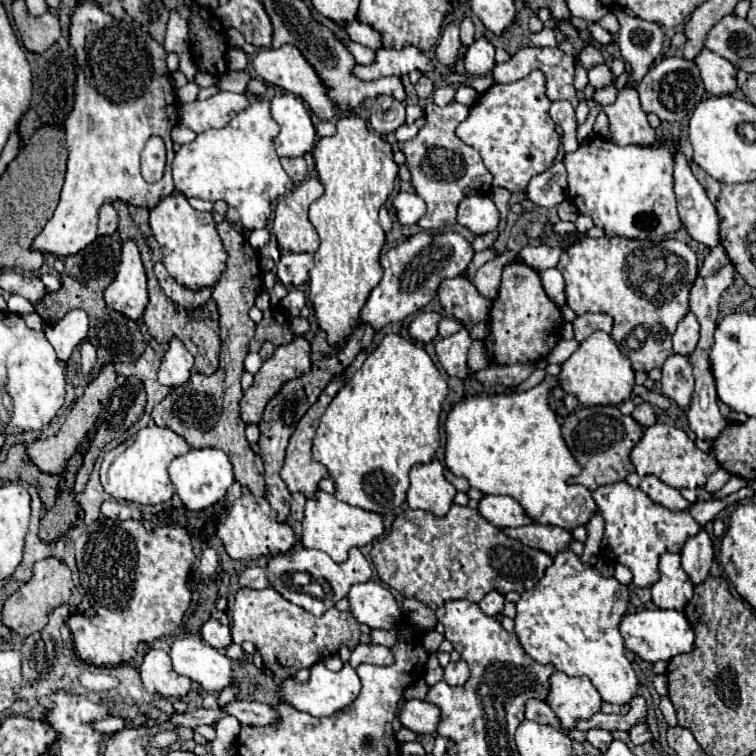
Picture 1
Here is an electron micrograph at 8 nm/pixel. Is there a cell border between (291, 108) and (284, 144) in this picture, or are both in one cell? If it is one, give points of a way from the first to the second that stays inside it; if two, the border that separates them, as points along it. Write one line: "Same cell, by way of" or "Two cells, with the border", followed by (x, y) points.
Same cell, by way of (290, 127)

